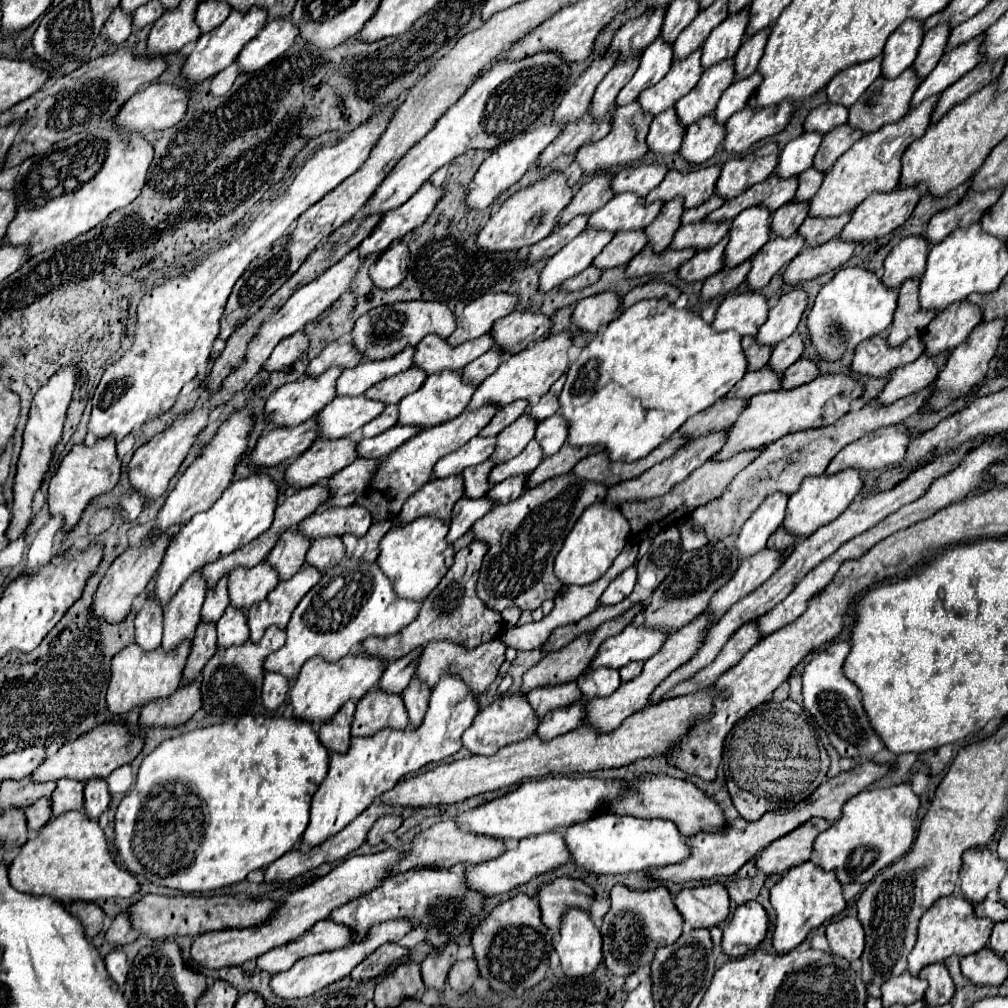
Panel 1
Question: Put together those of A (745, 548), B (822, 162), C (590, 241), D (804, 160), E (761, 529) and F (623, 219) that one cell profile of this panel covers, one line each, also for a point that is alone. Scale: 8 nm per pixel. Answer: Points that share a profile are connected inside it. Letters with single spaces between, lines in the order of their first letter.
A E
B
C
D
F

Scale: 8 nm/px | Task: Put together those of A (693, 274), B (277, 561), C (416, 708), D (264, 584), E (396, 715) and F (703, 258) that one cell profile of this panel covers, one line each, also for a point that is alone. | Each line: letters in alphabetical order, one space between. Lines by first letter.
A F
B
C
D
E

